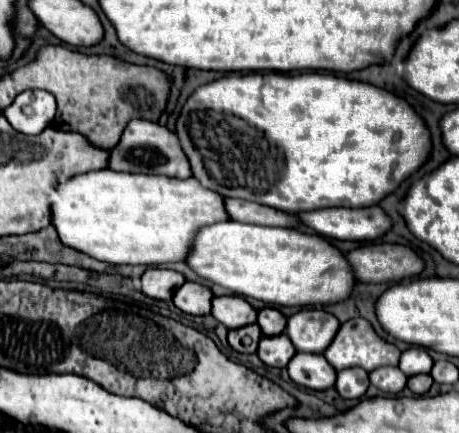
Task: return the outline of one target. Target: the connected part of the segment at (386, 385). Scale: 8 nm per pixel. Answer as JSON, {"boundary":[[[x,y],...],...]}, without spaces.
{"boundary":[[[382,366],[370,372],[370,384],[386,394],[398,394],[406,386],[406,376],[396,366]]]}

